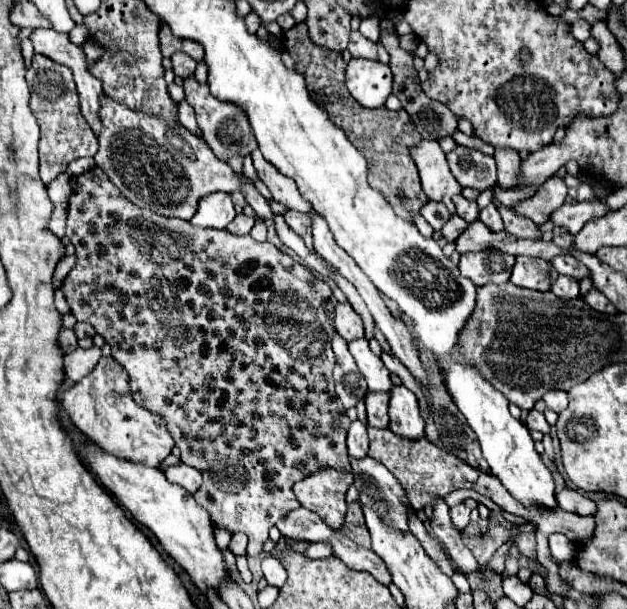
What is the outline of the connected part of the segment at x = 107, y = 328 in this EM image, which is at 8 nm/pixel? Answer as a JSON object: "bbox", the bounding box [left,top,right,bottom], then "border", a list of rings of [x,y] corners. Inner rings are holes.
{"bbox":[64,167,350,557],"border":[[[92,167],[86,173],[72,177],[72,195],[68,205],[68,223],[66,223],[66,237],[76,247],[78,263],[68,273],[68,279],[64,281],[64,295],[70,305],[72,315],[78,321],[90,323],[98,335],[106,339],[106,343],[112,347],[112,357],[128,371],[130,375],[130,387],[134,401],[140,403],[144,409],[160,415],[174,437],[176,447],[180,449],[180,457],[184,465],[190,465],[198,469],[204,477],[202,487],[194,493],[194,499],[208,509],[212,523],[220,525],[228,531],[242,531],[248,535],[248,555],[258,557],[262,553],[262,545],[268,539],[268,529],[288,511],[296,509],[300,503],[296,501],[292,487],[296,481],[308,477],[310,473],[330,467],[336,471],[350,473],[350,459],[346,453],[346,433],[350,419],[346,415],[346,409],[340,407],[340,401],[334,393],[334,353],[332,353],[332,337],[336,333],[332,317],[334,307],[338,305],[338,299],[334,297],[330,285],[316,277],[310,269],[296,263],[292,257],[282,253],[272,243],[258,243],[250,235],[238,237],[228,231],[218,229],[202,229],[194,227],[190,221],[182,219],[168,219],[160,217],[148,209],[136,207],[132,201],[128,201],[116,187],[112,187],[112,181],[100,167]]]}

